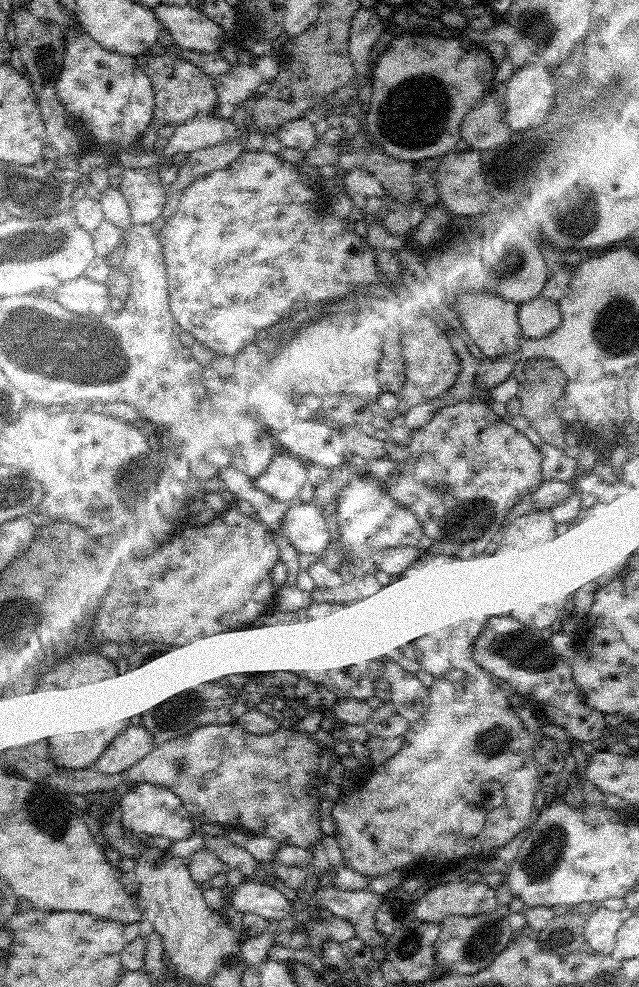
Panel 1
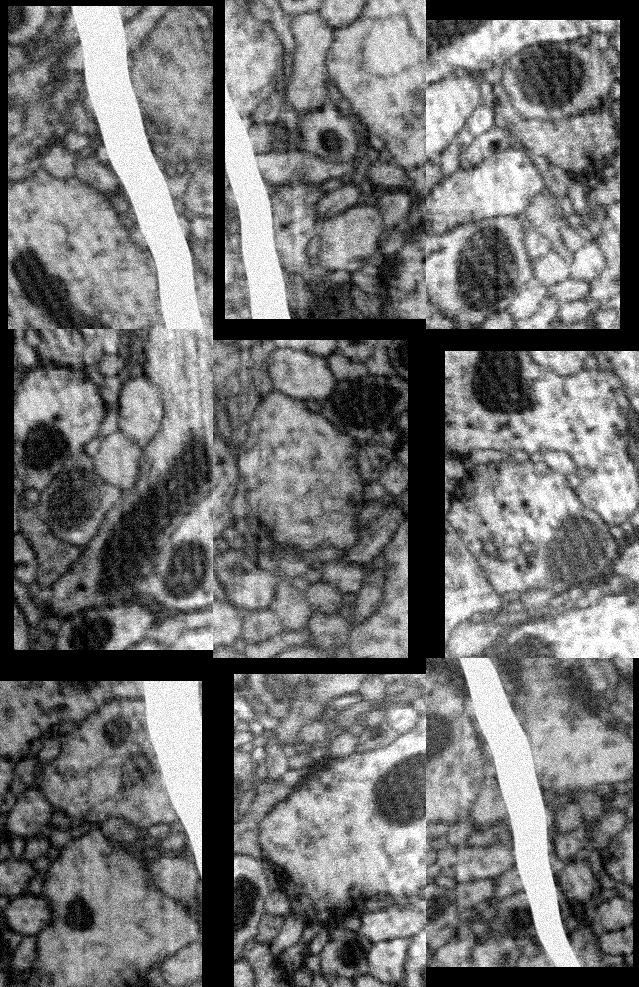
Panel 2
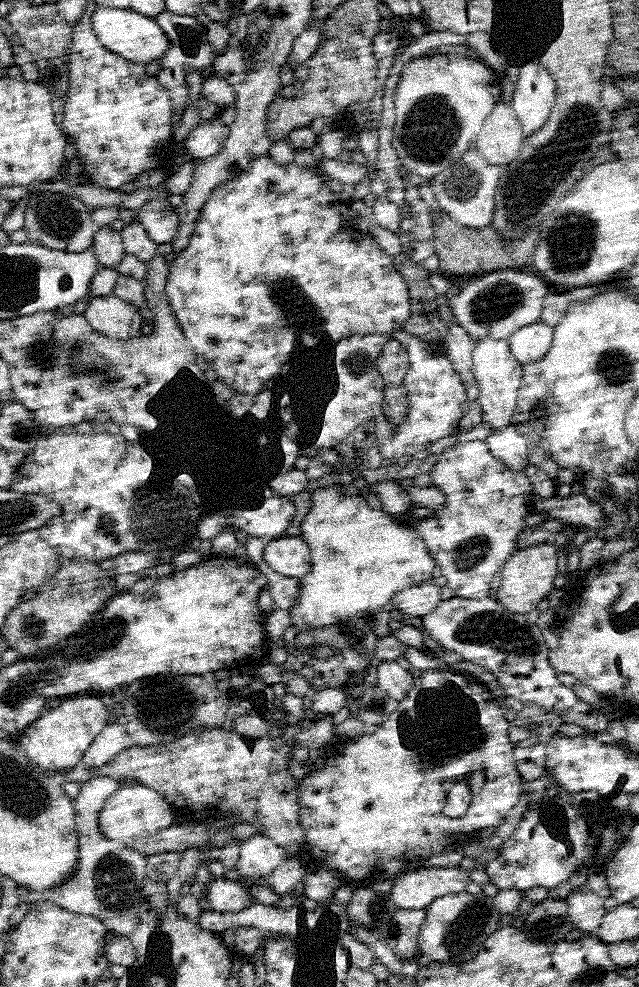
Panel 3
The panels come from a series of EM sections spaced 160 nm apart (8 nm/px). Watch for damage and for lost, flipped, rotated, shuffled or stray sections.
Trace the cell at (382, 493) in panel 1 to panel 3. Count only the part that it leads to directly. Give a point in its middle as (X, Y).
(361, 558)

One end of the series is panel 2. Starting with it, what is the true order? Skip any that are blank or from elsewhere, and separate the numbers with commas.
2, 3, 1

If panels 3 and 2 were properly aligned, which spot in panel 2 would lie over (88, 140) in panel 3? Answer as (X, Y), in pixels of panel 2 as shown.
(266, 482)

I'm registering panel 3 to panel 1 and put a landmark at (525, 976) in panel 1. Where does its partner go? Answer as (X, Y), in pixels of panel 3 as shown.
(509, 959)

